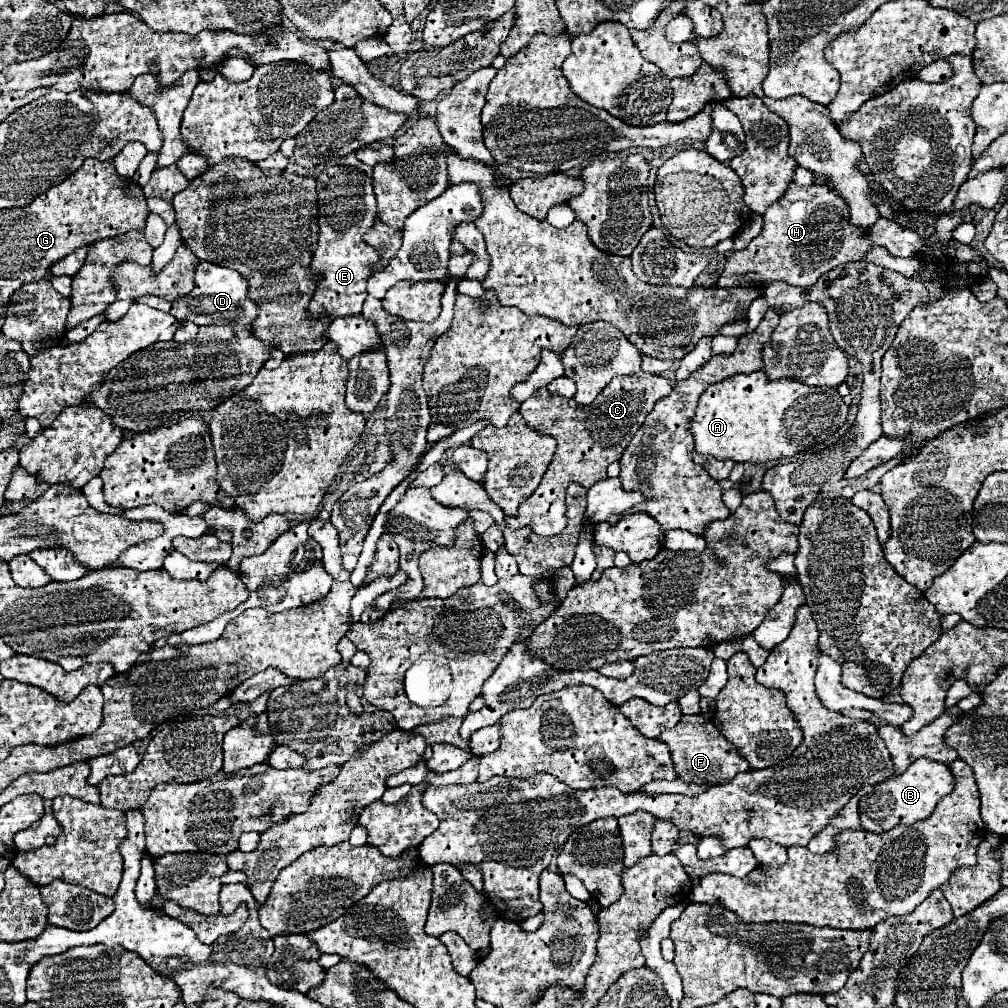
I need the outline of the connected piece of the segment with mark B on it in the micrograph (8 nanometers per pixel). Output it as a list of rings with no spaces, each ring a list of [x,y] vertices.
[[[918,759],[912,763],[902,775],[896,775],[878,785],[872,795],[864,795],[860,801],[860,819],[862,827],[872,833],[884,833],[894,829],[896,825],[912,825],[920,819],[926,819],[936,803],[952,793],[954,789],[954,775],[948,765],[936,763],[932,759]]]

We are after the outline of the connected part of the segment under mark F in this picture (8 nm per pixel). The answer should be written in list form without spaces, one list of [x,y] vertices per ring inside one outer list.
[[[700,715],[682,717],[676,727],[672,727],[670,731],[664,731],[664,735],[660,735],[658,739],[668,745],[672,763],[674,763],[674,771],[676,771],[678,779],[682,779],[686,783],[698,783],[698,785],[706,785],[706,787],[722,785],[722,783],[732,781],[738,773],[744,773],[750,769],[748,761],[744,757],[740,757],[738,751],[732,747],[732,743],[728,743],[720,735],[720,731],[714,727],[714,723]]]

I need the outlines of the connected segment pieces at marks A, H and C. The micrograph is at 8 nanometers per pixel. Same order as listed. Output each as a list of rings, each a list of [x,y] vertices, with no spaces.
[[[764,371],[750,375],[734,375],[720,383],[710,385],[696,409],[692,421],[692,433],[696,439],[696,451],[712,455],[720,461],[732,459],[734,463],[766,463],[766,461],[784,461],[804,451],[822,451],[834,443],[834,435],[840,427],[848,423],[848,405],[842,401],[840,393],[832,387],[808,387],[792,379],[770,381]]]
[[[788,185],[782,199],[764,213],[762,233],[744,249],[736,251],[718,277],[718,287],[766,287],[772,281],[812,287],[826,271],[848,261],[862,261],[872,247],[884,247],[894,257],[914,257],[924,241],[912,229],[880,217],[868,231],[848,223],[848,203],[826,185]]]
[[[638,371],[628,377],[614,377],[610,385],[606,385],[592,401],[592,405],[574,403],[574,407],[570,407],[568,399],[550,395],[546,387],[540,387],[532,399],[520,405],[520,415],[534,431],[554,437],[558,447],[536,493],[520,505],[518,517],[504,519],[506,525],[510,529],[532,525],[542,537],[558,535],[566,527],[564,497],[568,485],[580,483],[584,489],[590,489],[594,483],[606,479],[606,467],[620,459],[624,447],[628,447],[632,435],[644,423],[648,411],[652,411],[658,399],[672,393],[672,387],[674,383],[666,377]]]

